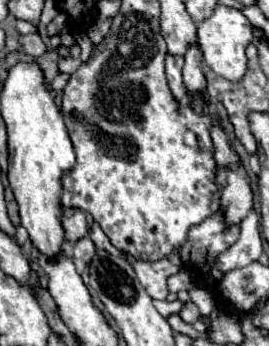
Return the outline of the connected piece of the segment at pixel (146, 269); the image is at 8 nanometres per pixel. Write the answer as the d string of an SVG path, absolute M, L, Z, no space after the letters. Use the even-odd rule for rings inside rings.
M126 254L126 260L132 264L140 284L144 286L144 290L152 298L166 300L166 296L168 296L166 278L180 270L180 256L178 254L168 254L166 258L156 260L156 262L142 262L142 260L136 260L136 258Z

